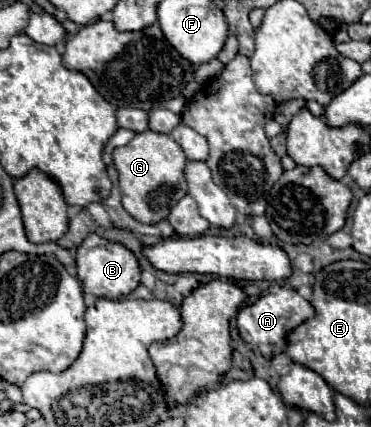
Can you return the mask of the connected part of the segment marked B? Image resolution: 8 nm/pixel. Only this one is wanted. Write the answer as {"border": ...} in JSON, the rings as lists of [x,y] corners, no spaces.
{"border":[[[89,234],[77,248],[77,278],[83,284],[85,294],[101,298],[129,296],[141,282],[141,268],[137,258],[121,244],[109,242],[97,234]]]}

